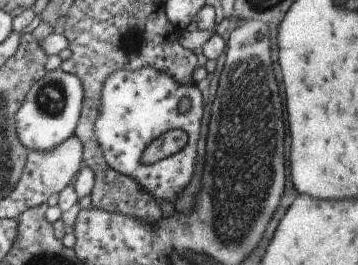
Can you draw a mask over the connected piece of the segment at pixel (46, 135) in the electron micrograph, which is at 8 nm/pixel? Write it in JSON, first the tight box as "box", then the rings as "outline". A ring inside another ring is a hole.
{"box":[16,68,86,151],"outline":[[[61,68],[47,71],[47,75],[35,81],[23,108],[16,117],[20,140],[30,149],[49,151],[59,147],[72,137],[79,125],[86,97],[82,79],[77,74]]]}

